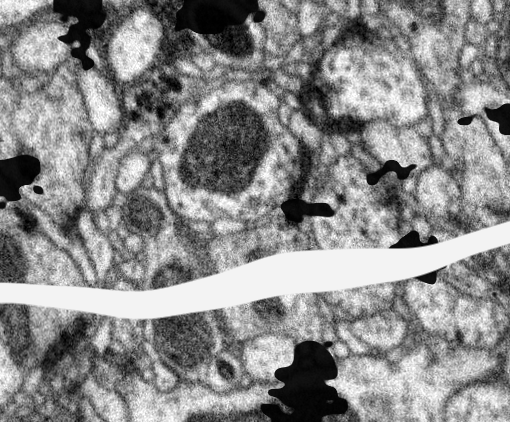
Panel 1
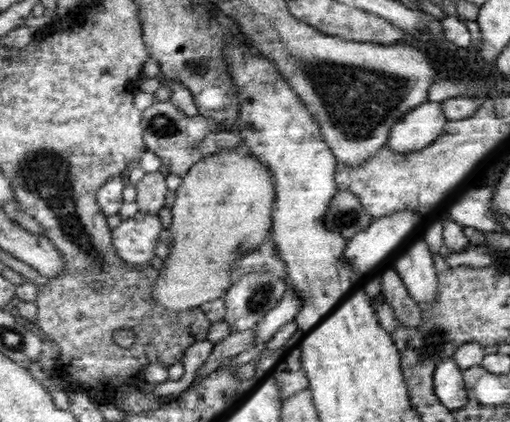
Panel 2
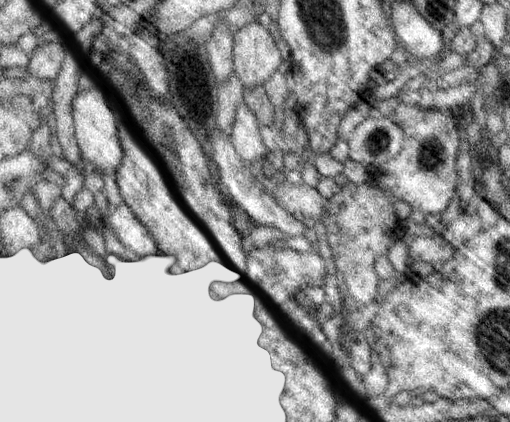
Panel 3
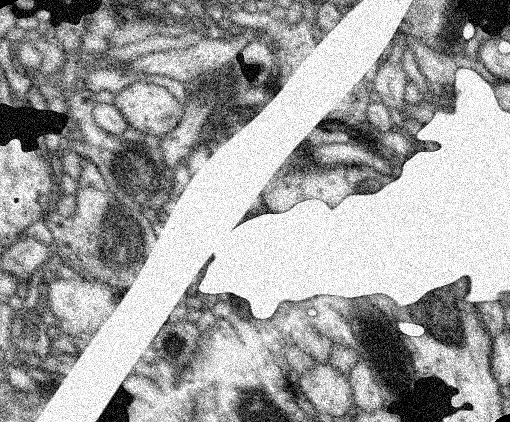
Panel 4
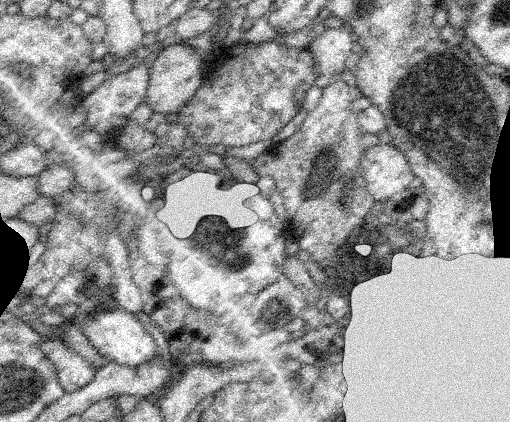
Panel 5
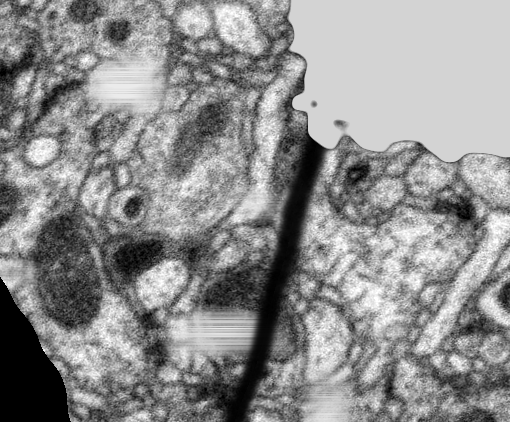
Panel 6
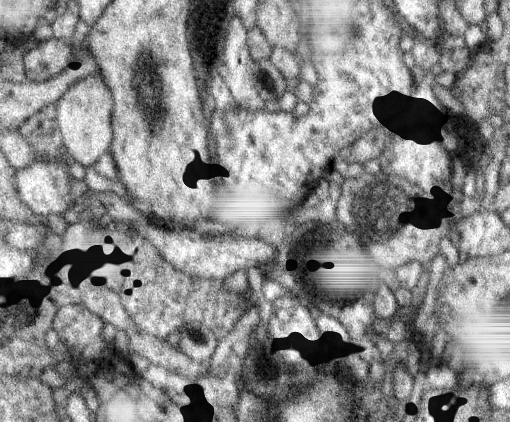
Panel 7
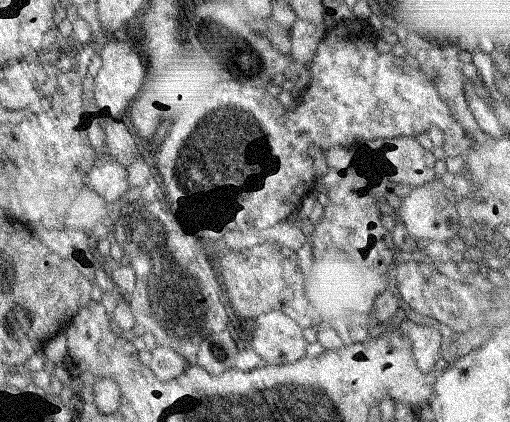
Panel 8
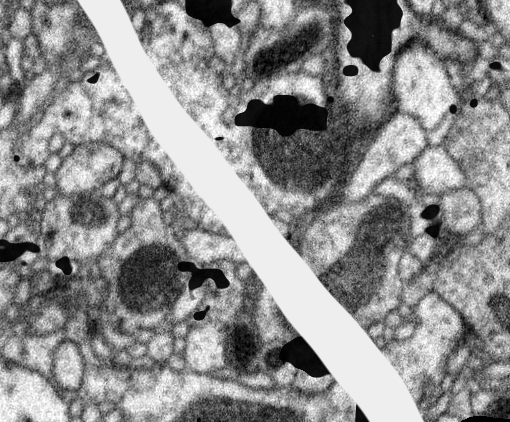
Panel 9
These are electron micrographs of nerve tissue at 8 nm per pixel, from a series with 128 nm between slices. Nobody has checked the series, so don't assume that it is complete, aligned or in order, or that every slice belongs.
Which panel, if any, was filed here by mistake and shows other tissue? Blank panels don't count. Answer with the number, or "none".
2

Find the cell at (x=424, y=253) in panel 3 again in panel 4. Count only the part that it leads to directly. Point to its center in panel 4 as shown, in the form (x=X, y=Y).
(x=25, y=258)

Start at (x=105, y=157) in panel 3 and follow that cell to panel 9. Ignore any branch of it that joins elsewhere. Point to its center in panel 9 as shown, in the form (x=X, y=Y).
(x=422, y=89)

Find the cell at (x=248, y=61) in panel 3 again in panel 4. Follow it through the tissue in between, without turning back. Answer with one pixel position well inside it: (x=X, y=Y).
(x=327, y=388)

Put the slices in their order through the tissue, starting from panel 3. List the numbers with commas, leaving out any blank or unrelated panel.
3, 4, 7, 6, 9, 8, 1, 5

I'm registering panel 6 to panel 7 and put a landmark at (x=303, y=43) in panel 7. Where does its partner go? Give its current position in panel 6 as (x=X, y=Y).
(x=404, y=201)

